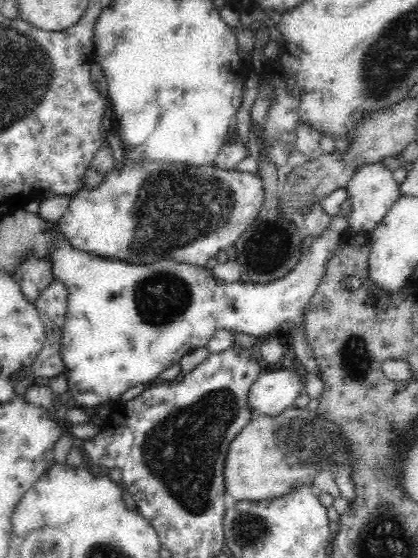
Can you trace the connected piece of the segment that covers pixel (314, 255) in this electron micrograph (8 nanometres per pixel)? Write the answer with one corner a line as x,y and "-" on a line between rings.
347,200
327,229
313,240
309,251
302,255
297,265
283,277
259,284
241,279
225,282
214,276
212,270
205,266
191,265
184,261
163,260
153,263
129,263
112,257
95,255
71,247
59,232
54,237
58,239
52,247
52,274
54,280
65,285
67,305
65,321
62,327
60,356
63,362
62,374
67,377
68,391
78,407
95,408
118,403
120,395
136,385
145,384
159,378
161,373
172,365
177,365
184,355
197,347
206,347
214,333
227,329
262,337
273,333
283,321
291,321
295,327
295,339
292,344
296,361
305,371
321,377
311,346
305,340
301,321
305,317
305,305
310,299
325,273
325,265
333,255
335,245
340,237
346,234
347,219
350,217
352,205

